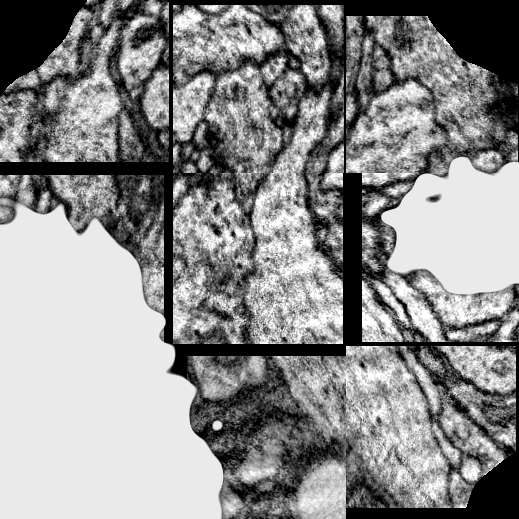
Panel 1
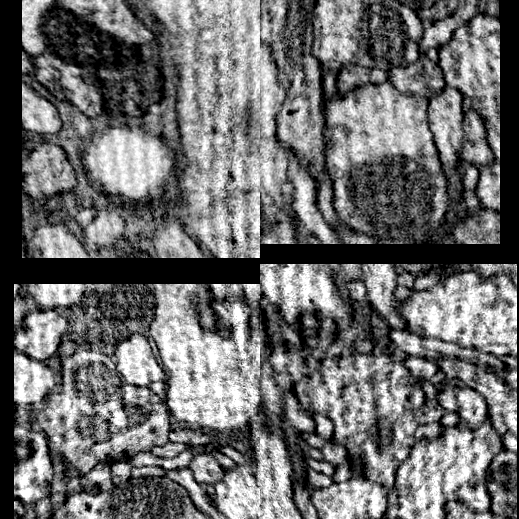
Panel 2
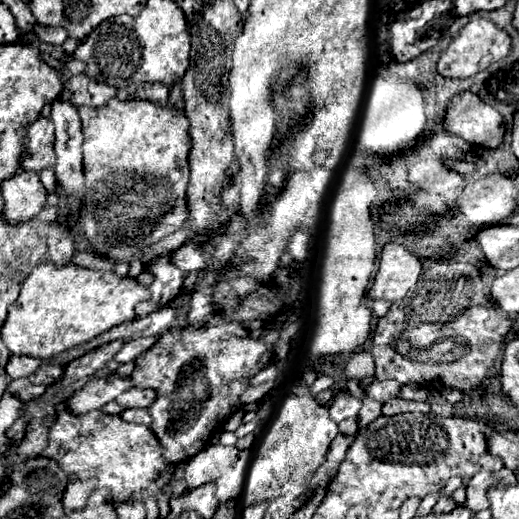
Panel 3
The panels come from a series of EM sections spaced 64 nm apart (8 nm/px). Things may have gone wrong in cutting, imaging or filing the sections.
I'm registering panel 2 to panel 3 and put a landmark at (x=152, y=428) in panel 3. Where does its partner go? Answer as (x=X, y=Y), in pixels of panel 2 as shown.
(x=412, y=443)

